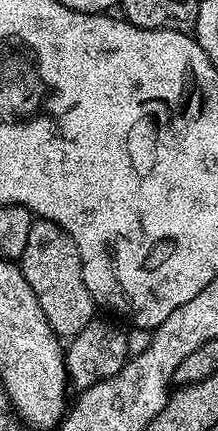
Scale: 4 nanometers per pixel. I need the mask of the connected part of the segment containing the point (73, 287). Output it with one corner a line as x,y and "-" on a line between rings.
36,218
29,229
29,238
25,244
25,253
17,261
23,270
25,281
29,281
29,289
33,289
33,297
37,297
37,305
41,305
41,313
45,313
45,321
49,321
49,329
59,336
60,340
74,340
84,334
97,312
95,299
85,289
85,277
81,269
81,257
77,253
77,245
61,225
48,219

